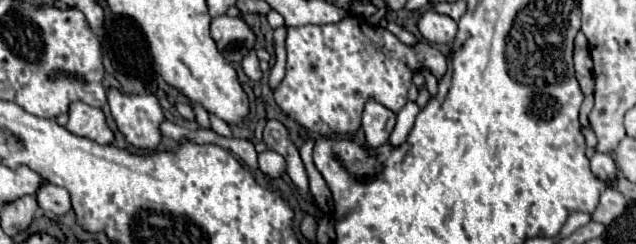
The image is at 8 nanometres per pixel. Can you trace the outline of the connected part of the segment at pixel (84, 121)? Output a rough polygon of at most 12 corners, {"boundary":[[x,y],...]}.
{"boundary":[[69,106],[71,134],[111,144],[113,132],[99,108]]}

